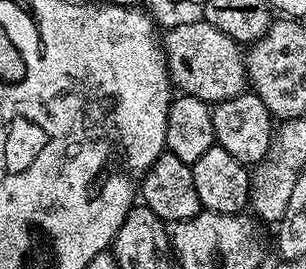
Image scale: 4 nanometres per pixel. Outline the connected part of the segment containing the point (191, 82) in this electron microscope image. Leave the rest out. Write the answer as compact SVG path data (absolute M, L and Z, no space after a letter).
M205 20L175 25L162 36L168 76L183 95L205 100L209 106L240 96L249 87L245 53L234 37L216 30Z

